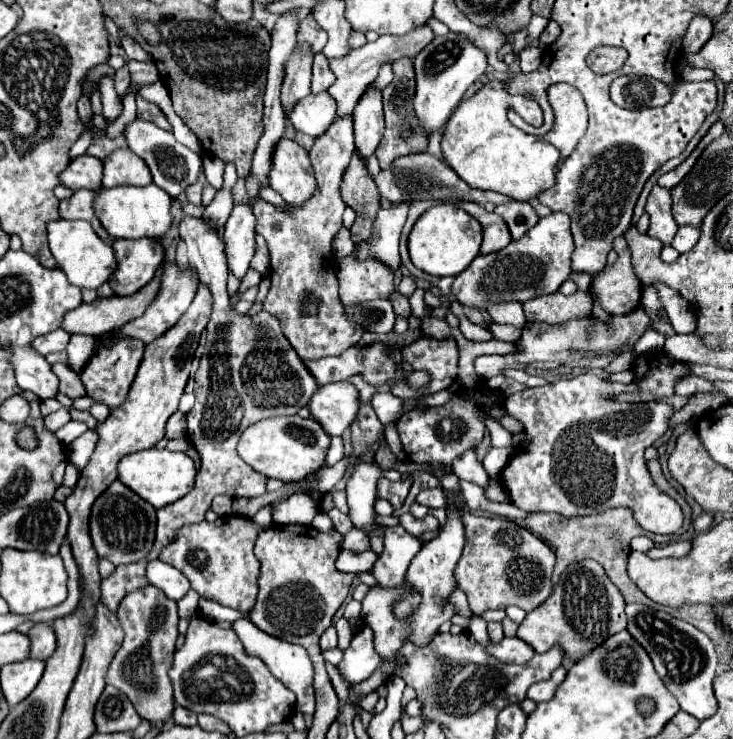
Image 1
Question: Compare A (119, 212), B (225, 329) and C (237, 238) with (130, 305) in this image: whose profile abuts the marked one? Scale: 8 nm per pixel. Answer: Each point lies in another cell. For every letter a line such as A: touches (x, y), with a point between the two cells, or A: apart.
A: apart
B: apart
C: apart

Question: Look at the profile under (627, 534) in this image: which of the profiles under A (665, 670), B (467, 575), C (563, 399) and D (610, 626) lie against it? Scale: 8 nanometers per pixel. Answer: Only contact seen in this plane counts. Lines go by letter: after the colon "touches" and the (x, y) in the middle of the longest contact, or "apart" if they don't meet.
A: touches (645, 604)
B: touches (554, 565)
C: touches (596, 513)
D: touches (604, 570)

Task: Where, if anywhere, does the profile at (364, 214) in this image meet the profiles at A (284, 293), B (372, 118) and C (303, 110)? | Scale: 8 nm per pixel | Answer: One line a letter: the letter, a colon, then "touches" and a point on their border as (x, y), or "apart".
A: touches (342, 179)
B: touches (361, 156)
C: apart

